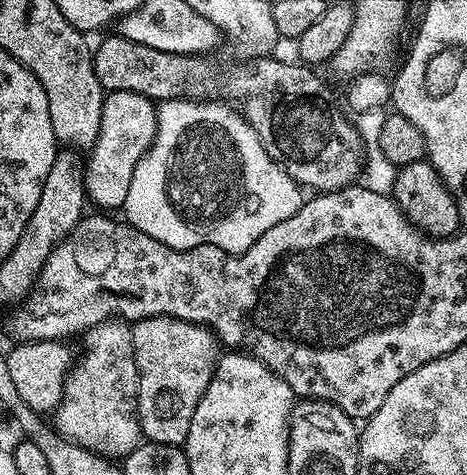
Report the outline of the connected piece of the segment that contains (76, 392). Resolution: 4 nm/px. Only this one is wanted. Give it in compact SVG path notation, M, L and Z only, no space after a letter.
M118 319L108 320L90 328L87 339L89 353L85 356L85 365L68 377L65 395L55 409L55 428L66 440L84 448L111 458L124 458L134 452L143 440L137 419L137 374L132 354L132 327Z

